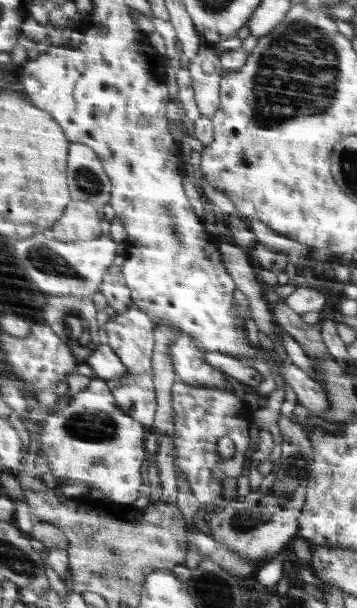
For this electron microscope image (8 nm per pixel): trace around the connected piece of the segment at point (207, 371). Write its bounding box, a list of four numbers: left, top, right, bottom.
[169,332,235,393]

